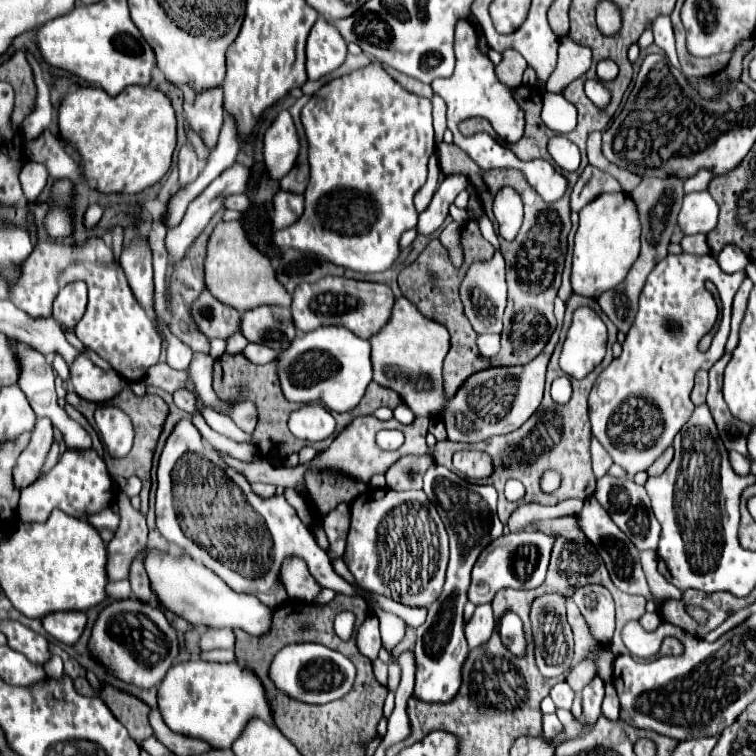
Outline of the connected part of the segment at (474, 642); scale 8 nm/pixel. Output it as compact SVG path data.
M491 603L479 605L477 611L475 611L475 615L465 625L465 637L467 637L469 649L487 643L489 637L491 637L491 633L495 631L495 625L497 625L497 621L495 621Z

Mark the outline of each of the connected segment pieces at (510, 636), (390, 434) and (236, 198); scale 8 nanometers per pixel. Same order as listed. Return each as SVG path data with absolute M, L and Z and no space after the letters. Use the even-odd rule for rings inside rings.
M505 613L499 621L499 633L503 643L509 647L511 653L521 655L525 651L525 637L523 637L523 623L517 615Z
M379 431L377 433L377 445L379 449L385 449L385 451L391 451L391 449L399 449L405 441L403 433L401 431Z
M231 195L225 199L225 209L235 209L235 211L247 211L251 207L251 201L247 195Z

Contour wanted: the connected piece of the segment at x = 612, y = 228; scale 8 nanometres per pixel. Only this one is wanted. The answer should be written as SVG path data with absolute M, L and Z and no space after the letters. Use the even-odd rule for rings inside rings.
M603 193L579 211L579 229L575 233L575 253L571 285L573 291L597 299L601 293L615 289L639 257L641 221L635 201L623 193Z

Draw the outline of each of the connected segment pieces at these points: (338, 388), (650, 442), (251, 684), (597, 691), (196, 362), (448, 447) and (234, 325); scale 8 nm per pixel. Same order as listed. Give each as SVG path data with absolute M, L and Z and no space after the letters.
M321 327L297 335L291 345L279 353L279 381L285 397L295 403L321 401L329 411L345 413L355 409L373 381L371 345L367 339L349 333L345 327Z
M681 253L667 255L663 261L659 261L643 287L639 313L633 327L627 333L621 357L613 359L611 365L601 371L589 393L589 417L593 437L601 441L601 445L609 451L613 461L621 465L629 475L647 471L653 465L653 461L673 443L675 435L681 431L685 421L689 421L695 409L695 405L691 403L695 373L699 369L711 369L717 363L717 359L723 357L725 345L711 345L705 353L697 349L699 339L715 327L720 314L713 295L705 287L707 279L715 283L719 293L737 293L741 281L745 279L745 273L727 275L725 271L721 271L717 259L711 255L699 257Z
M203 659L179 663L171 667L161 681L157 701L169 729L181 735L199 737L215 749L231 749L251 717L261 717L263 721L269 721L269 725L275 725L265 685L257 681L249 669L241 669L237 663L213 663Z
M595 677L589 685L585 685L585 689L583 689L583 715L585 715L587 729L591 729L591 725L601 715L603 697L605 697L605 687L599 677Z
M195 353L193 361L191 361L191 365L189 365L189 377L193 379L193 383L195 383L197 393L201 395L201 399L203 399L213 411L225 415L225 413L231 411L231 407L233 407L235 403L243 403L243 399L239 399L239 401L221 401L221 399L215 395L215 391L213 391L213 387L211 387L211 383L209 383L209 367L213 367L213 357L211 357L209 353Z
M445 439L445 441L437 441L437 445L433 447L433 459L435 459L435 463L439 463L439 465L451 469L451 467L453 467L453 451L455 451L455 449L461 449L461 447L469 447L469 445L453 443L453 441L449 441L449 439Z
M209 291L201 293L201 297L193 303L193 317L199 329L211 339L229 339L233 333L241 331L241 313L217 301Z

